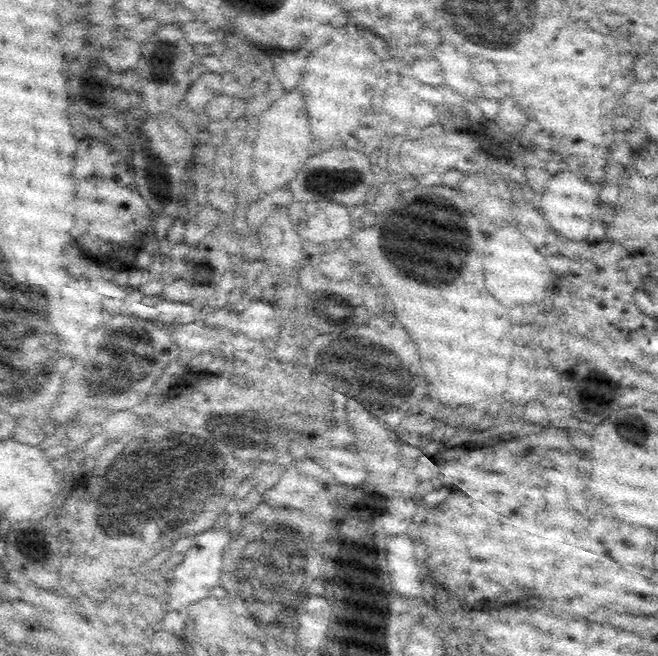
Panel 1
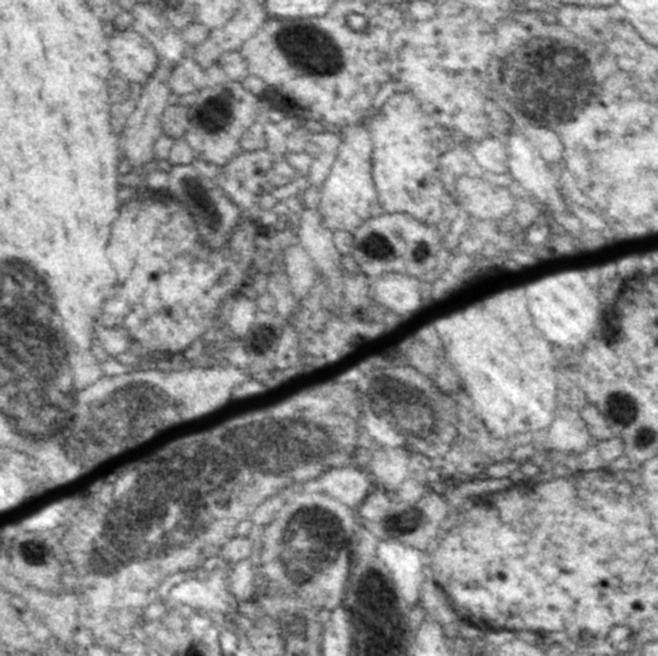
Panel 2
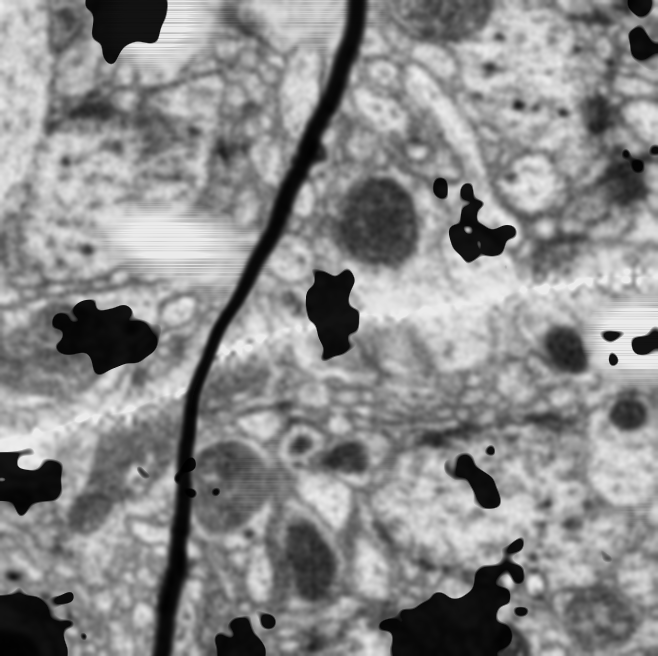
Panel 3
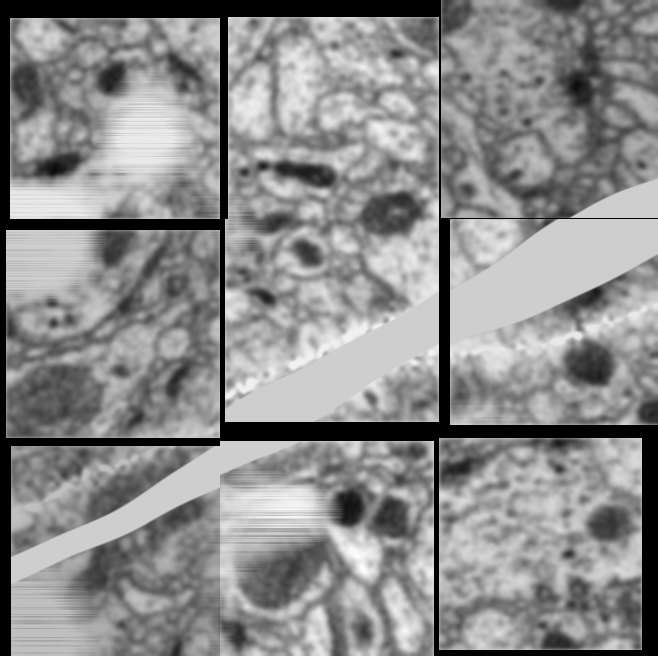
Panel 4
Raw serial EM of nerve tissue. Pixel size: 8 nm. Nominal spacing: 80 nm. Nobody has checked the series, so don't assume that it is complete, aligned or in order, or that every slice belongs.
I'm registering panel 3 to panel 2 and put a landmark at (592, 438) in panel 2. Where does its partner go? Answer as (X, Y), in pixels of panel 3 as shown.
(539, 385)

